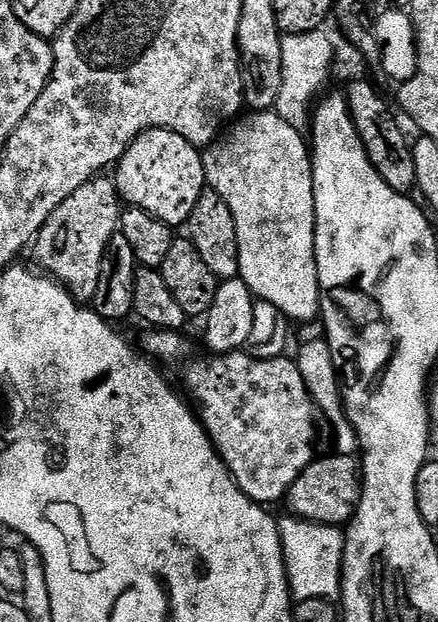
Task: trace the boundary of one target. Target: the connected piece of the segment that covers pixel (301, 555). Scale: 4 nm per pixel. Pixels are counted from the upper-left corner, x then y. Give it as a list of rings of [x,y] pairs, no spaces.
[[[280,518],[280,543],[284,567],[288,573],[288,589],[296,602],[302,600],[336,600],[341,597],[344,581],[344,543],[346,534],[339,526],[323,526],[305,518]]]

